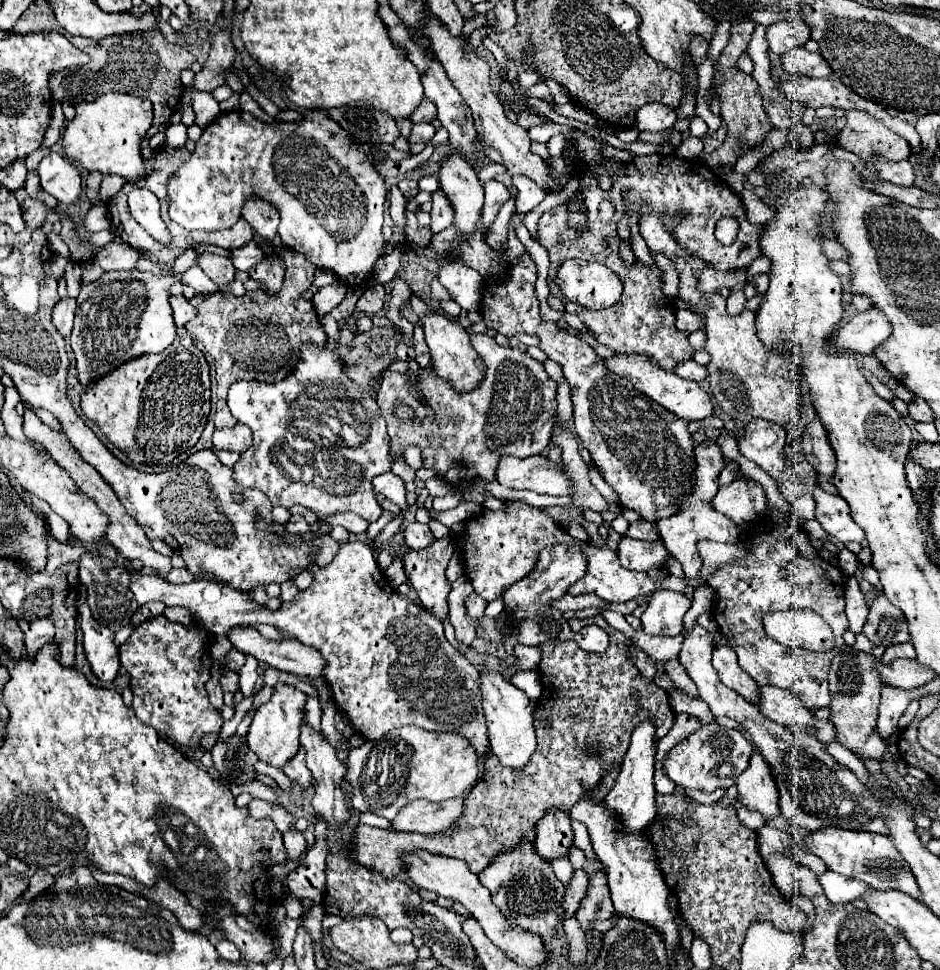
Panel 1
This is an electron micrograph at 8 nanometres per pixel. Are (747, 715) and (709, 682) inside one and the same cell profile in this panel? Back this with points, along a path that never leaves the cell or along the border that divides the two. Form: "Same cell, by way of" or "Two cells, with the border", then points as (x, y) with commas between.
Same cell, by way of (723, 706)

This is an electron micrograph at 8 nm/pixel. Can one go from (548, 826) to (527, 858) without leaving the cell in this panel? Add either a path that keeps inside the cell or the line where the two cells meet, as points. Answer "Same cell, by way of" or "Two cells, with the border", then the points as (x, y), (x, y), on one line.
Two cells, with the border (535, 843), (535, 851), (538, 853), (538, 856), (541, 856), (542, 860), (551, 863)

